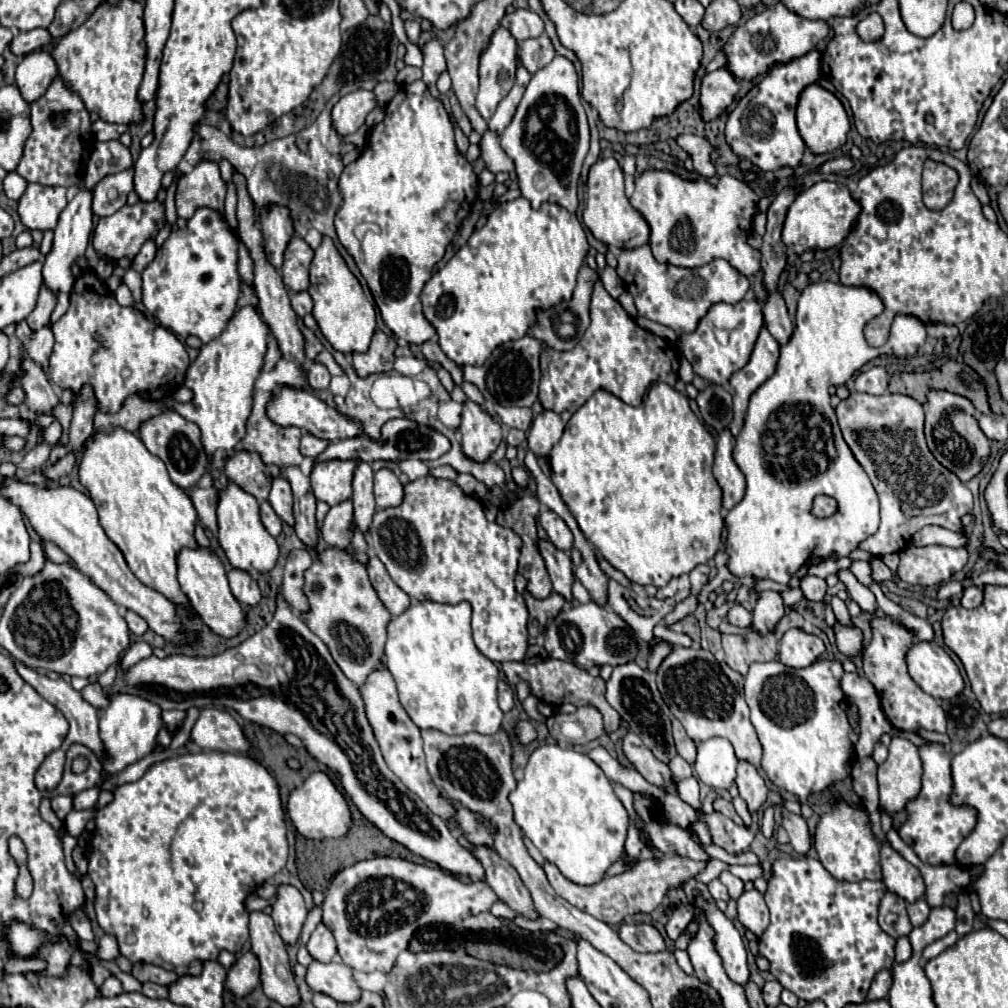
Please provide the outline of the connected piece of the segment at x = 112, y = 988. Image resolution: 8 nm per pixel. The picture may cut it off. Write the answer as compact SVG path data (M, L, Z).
M115 976L107 978L107 980L103 982L103 986L101 986L101 996L107 996L107 998L111 998L111 996L119 996L121 992L123 992L121 982L119 982Z

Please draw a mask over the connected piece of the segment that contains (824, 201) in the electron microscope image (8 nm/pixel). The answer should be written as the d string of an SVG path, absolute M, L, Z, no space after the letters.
M819 182L811 188L803 190L795 202L791 204L785 226L783 226L783 242L787 248L793 248L797 254L805 250L827 250L841 244L849 232L853 230L857 218L861 214L861 204L855 200L845 184L837 182Z

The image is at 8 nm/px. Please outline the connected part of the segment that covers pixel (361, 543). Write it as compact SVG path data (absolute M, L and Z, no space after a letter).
M355 528L355 536L353 536L353 542L351 542L351 546L347 548L349 552L355 552L357 554L357 558L359 558L359 562L367 562L367 554L365 554L365 550L367 550L367 540L365 540L365 536Z

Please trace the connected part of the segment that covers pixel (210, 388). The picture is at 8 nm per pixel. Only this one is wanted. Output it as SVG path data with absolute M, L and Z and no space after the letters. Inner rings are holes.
M243 306L211 342L203 344L199 356L191 362L183 386L193 390L193 400L189 404L175 402L173 408L187 420L201 428L203 448L209 460L215 458L217 450L233 452L243 440L245 422L251 414L255 380L263 368L267 352L267 336L271 334L267 322L261 318L255 306Z

